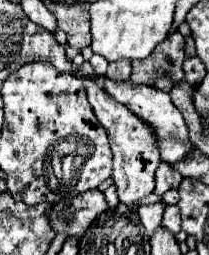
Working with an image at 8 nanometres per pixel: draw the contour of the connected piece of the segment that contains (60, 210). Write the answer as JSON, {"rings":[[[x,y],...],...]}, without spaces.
{"rings":[[[99,189],[85,191],[77,197],[65,199],[65,203],[55,203],[49,213],[49,223],[53,223],[55,233],[65,233],[67,237],[81,237],[93,219],[107,209],[105,195]]]}

